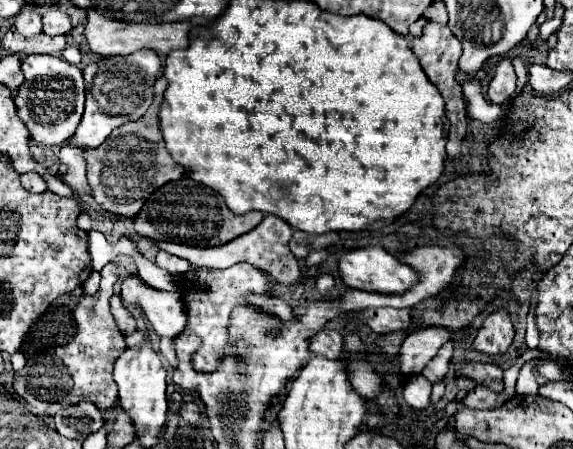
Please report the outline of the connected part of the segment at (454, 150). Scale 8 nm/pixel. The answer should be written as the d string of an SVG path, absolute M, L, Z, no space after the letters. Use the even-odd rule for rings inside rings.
M428 21L422 29L422 35L414 39L412 43L412 51L414 55L418 57L424 73L428 75L428 79L440 89L440 95L444 97L446 101L446 115L450 119L450 135L448 135L448 145L446 145L446 151L448 151L448 157L454 159L460 155L460 147L462 147L462 139L466 135L466 127L468 127L468 117L466 117L466 101L462 97L462 87L454 81L454 75L456 75L456 67L458 67L458 59L462 55L462 45L460 41L452 35L452 31L446 27L446 23L436 23L436 21Z

